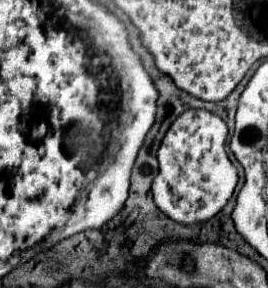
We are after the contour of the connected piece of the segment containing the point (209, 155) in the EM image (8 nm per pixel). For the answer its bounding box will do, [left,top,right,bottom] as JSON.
[155,110,237,224]

